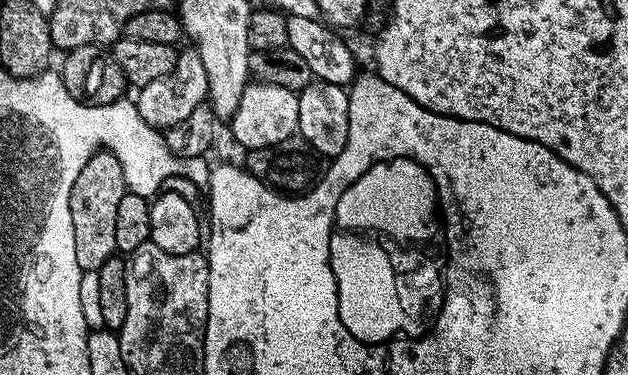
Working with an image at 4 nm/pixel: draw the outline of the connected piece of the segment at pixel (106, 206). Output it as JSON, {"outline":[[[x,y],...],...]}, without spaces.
{"outline":[[[95,151],[84,163],[84,171],[76,175],[76,183],[72,187],[72,227],[76,235],[76,263],[80,263],[83,271],[96,271],[109,257],[116,253],[116,207],[120,207],[120,199],[128,192],[124,171],[120,159],[105,151]]]}

